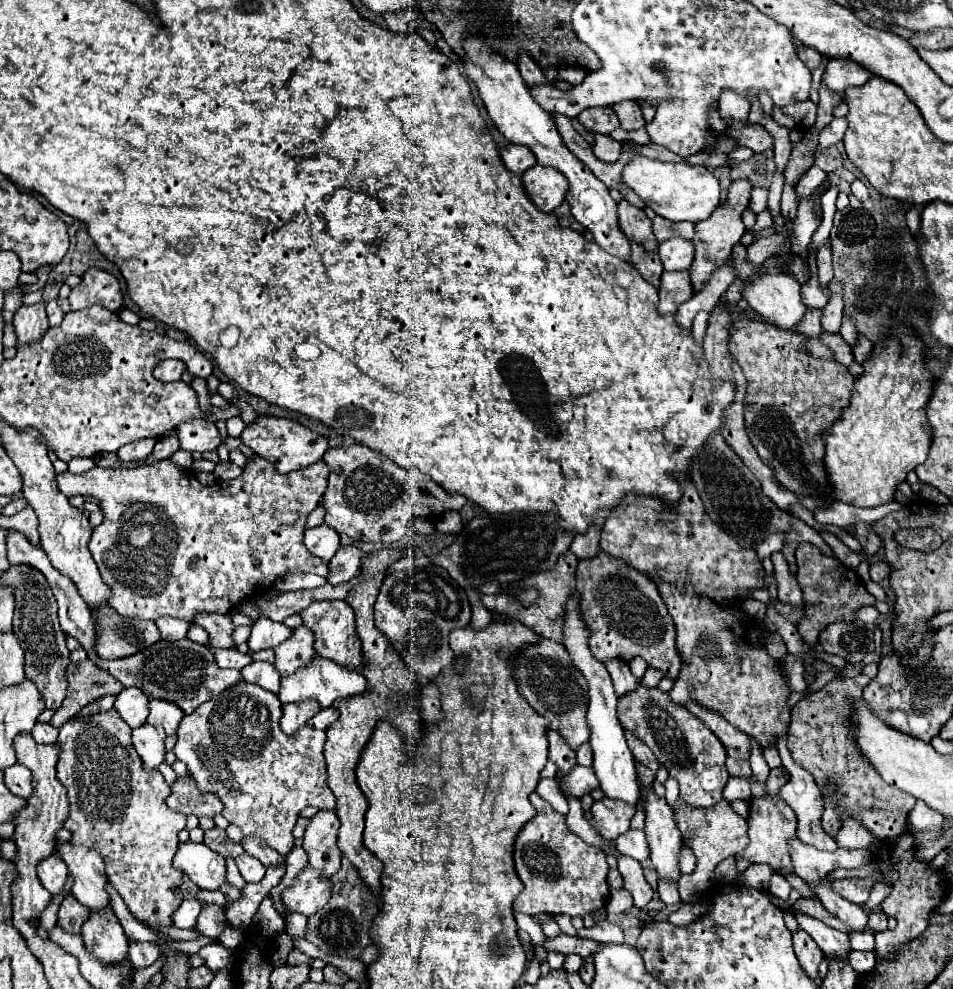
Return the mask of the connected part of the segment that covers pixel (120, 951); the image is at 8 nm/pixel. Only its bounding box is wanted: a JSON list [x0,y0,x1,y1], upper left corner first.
[81,907,129,963]

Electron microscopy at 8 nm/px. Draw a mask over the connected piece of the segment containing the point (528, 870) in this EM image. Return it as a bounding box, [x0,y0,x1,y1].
[513,793,609,915]

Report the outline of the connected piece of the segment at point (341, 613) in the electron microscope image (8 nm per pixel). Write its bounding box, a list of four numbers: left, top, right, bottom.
[301,601,363,669]

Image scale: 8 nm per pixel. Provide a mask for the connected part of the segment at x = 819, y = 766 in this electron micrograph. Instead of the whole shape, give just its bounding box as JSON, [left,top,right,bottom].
[787,673,915,839]

